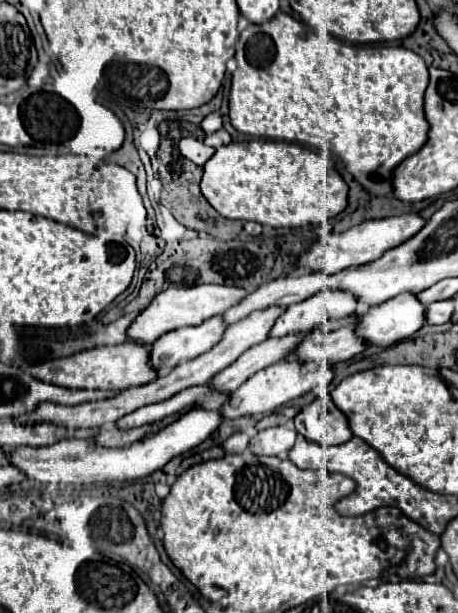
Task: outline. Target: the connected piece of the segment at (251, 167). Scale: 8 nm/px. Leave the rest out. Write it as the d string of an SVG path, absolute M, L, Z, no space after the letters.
M272 140L232 142L218 148L204 164L200 188L210 206L224 218L252 220L272 228L320 226L348 206L348 186L334 170L328 152Z

